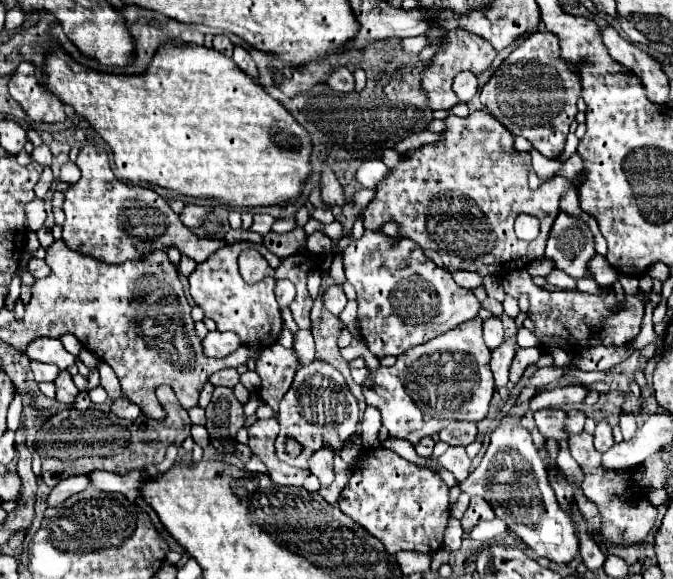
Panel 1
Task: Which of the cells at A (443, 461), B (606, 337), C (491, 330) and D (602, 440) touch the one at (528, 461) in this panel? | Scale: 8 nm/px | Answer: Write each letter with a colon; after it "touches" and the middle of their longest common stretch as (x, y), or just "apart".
A: touches (466, 476)
B: apart
C: apart
D: apart

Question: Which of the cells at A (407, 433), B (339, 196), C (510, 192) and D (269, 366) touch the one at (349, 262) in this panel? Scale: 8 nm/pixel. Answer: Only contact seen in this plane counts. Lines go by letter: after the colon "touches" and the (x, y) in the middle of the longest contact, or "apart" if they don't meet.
A: touches (437, 335)
B: apart
C: touches (424, 254)
D: apart

